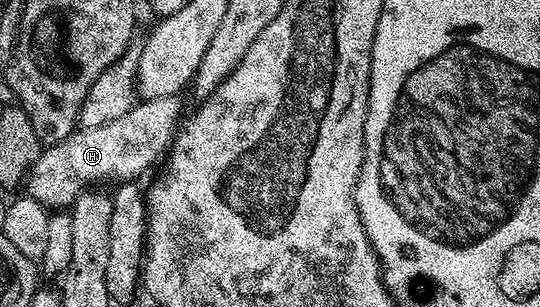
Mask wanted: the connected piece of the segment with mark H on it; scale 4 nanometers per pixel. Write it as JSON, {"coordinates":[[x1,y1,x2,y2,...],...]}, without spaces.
{"coordinates":[[171,95,165,99,140,101,128,113,98,128,77,129,61,143,45,146,36,164,28,171,27,194,47,209,68,209,85,189,104,185,107,179,136,181,169,150,181,126,183,98]]}

